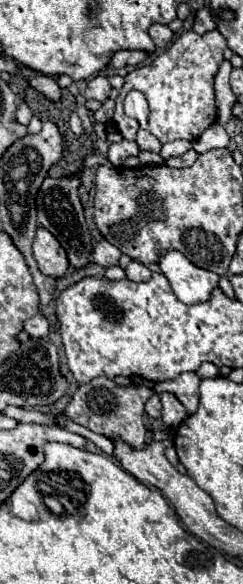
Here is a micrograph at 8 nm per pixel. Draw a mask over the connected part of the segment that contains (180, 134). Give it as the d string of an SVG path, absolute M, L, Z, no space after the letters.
M184 31L162 55L158 55L150 65L138 67L124 77L124 87L116 99L114 123L124 139L134 141L140 129L136 119L124 115L122 101L128 91L136 89L144 93L150 105L148 131L160 141L170 143L176 139L194 141L204 129L216 121L216 101L214 101L214 75L224 61L222 51L226 49L226 39L218 31L198 35L194 31Z

